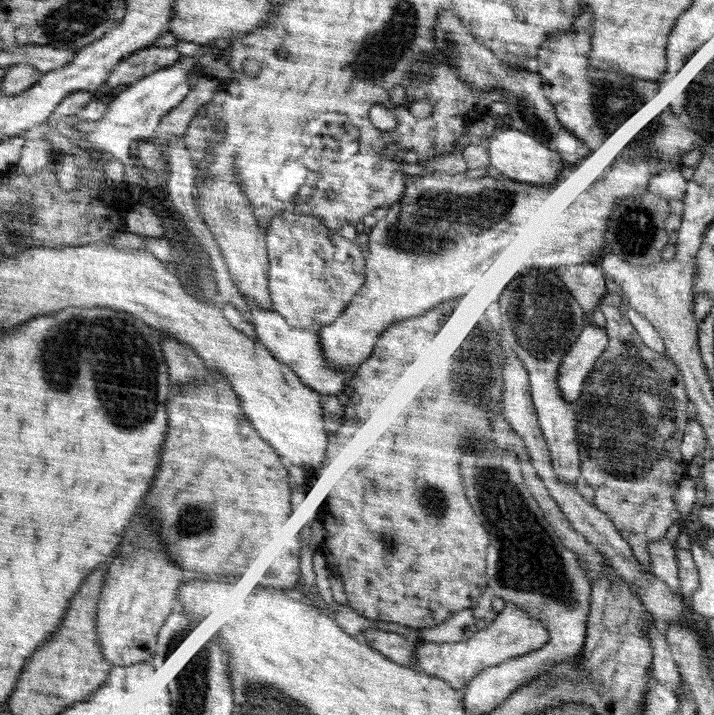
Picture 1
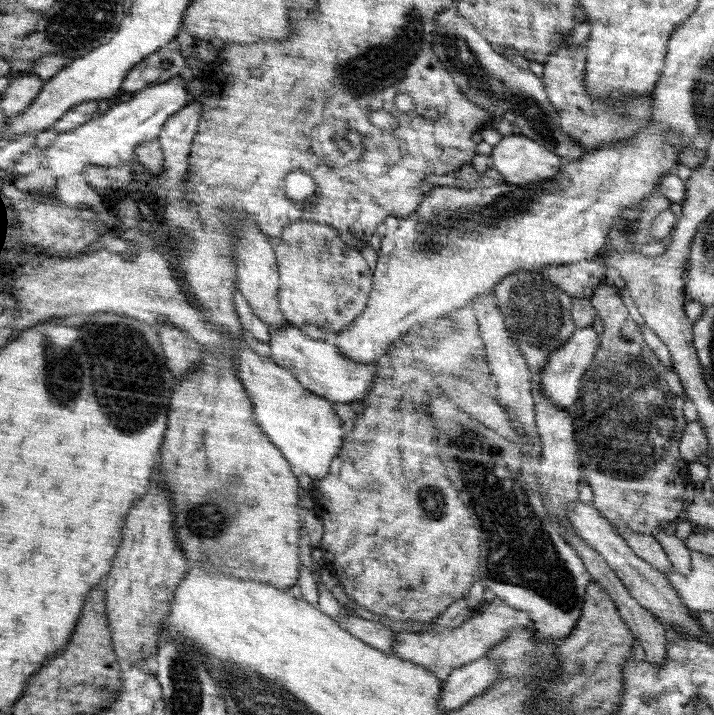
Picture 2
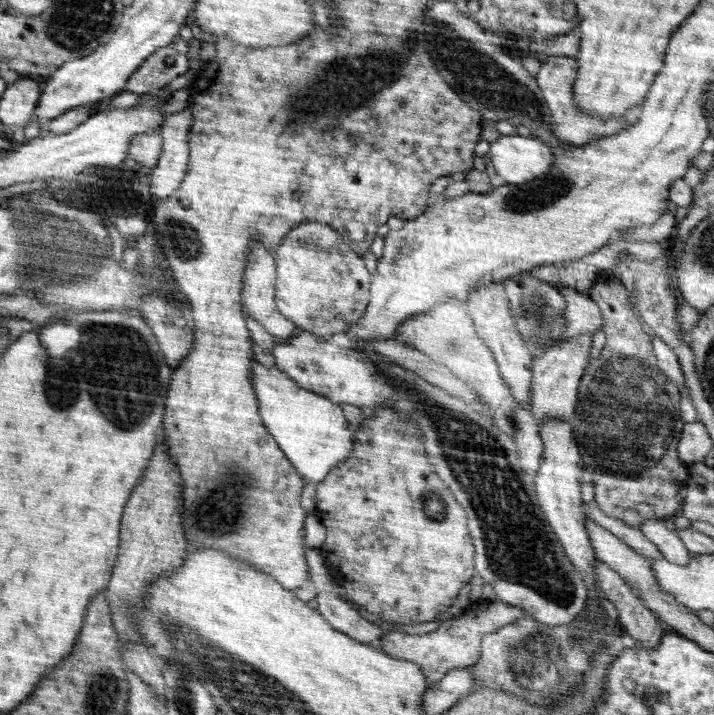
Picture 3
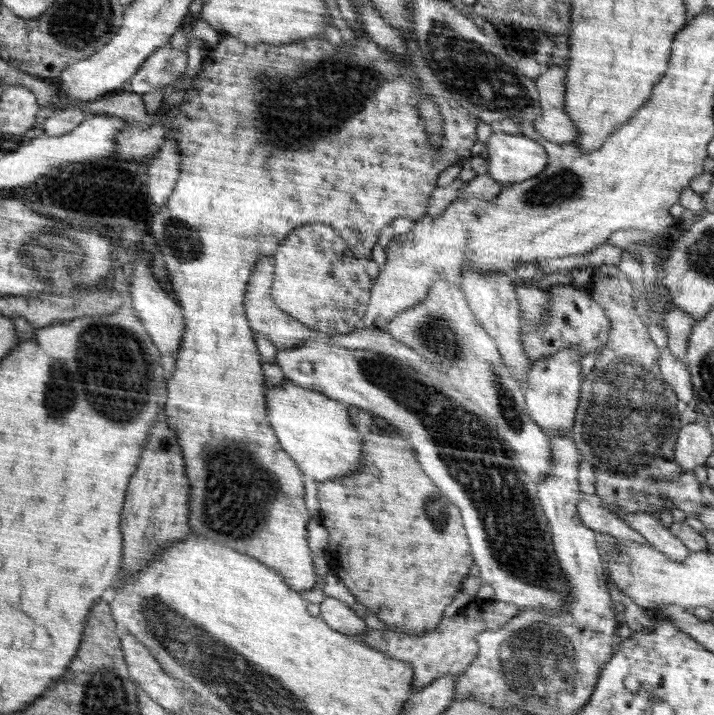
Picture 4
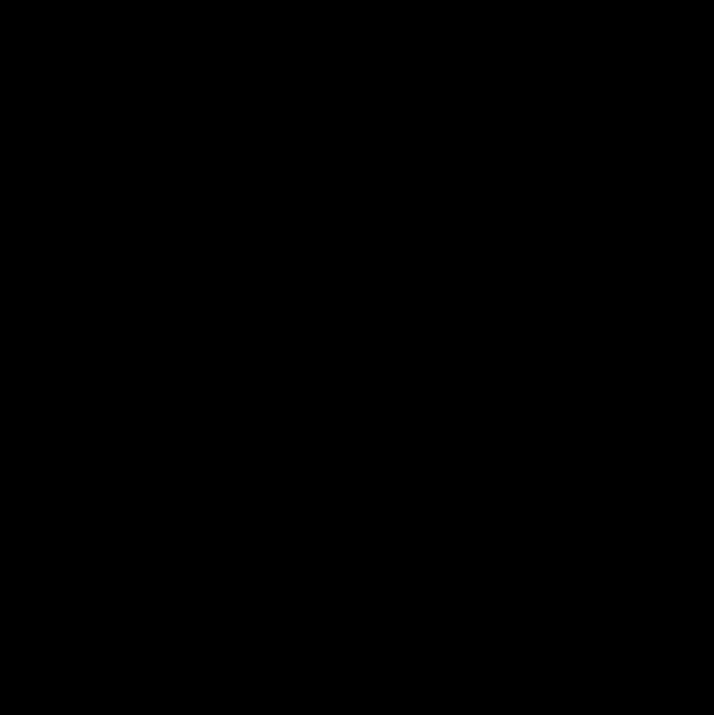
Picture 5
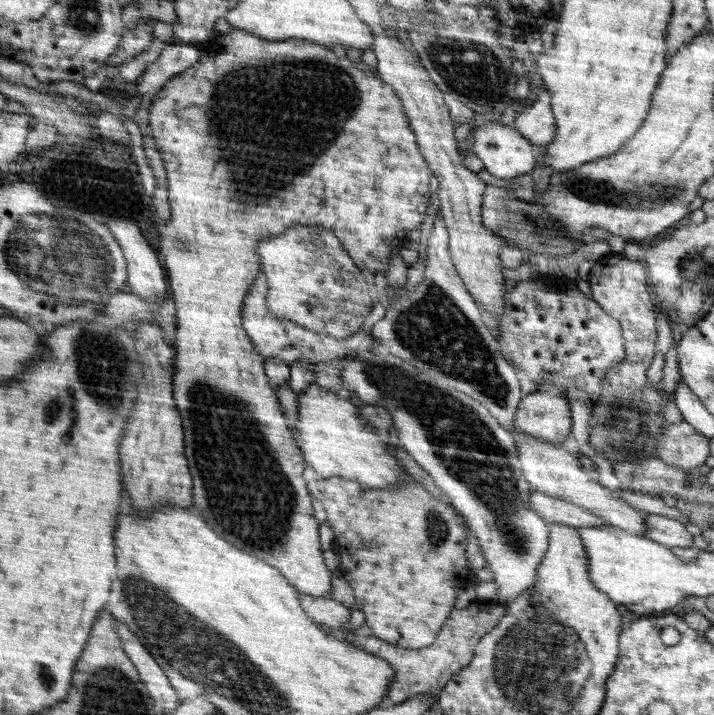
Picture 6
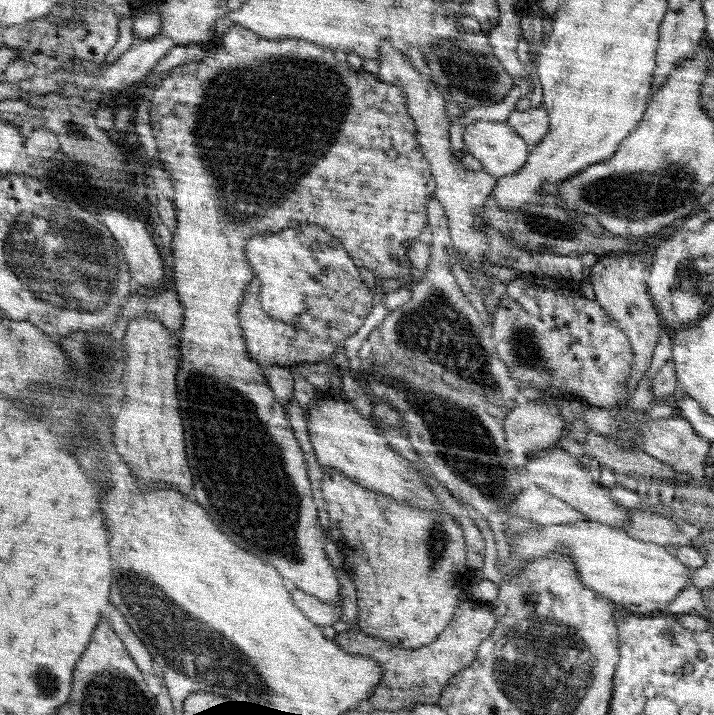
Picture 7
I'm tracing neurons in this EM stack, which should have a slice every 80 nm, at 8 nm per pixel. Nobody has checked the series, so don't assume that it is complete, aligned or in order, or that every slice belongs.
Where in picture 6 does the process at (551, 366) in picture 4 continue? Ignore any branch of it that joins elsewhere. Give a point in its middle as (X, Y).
(545, 415)

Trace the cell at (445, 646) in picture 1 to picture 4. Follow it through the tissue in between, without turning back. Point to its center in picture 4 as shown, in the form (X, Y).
(452, 649)

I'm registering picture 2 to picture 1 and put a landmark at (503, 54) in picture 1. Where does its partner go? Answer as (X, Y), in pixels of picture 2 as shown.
(509, 60)

